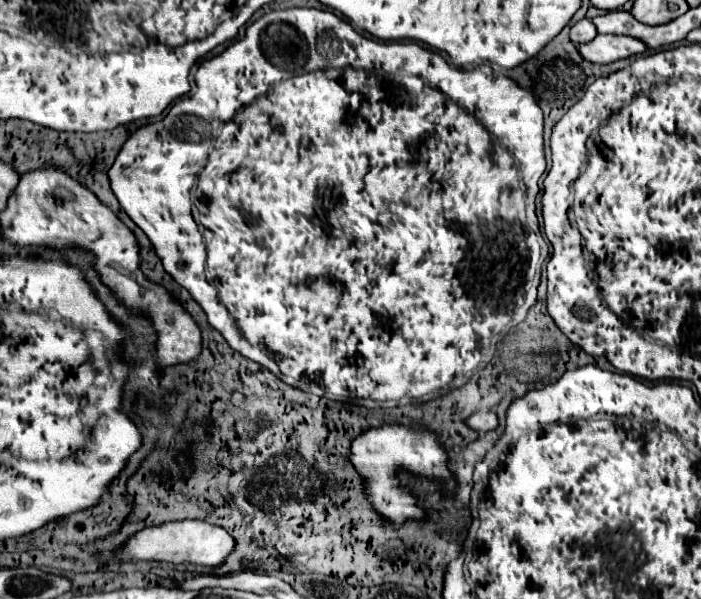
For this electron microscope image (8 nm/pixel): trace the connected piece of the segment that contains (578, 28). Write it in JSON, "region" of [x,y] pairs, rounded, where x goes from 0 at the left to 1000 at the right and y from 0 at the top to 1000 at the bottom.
{"region":[[[833,30],[827,37],[822,37],[816,47],[813,47],[813,67],[819,73],[839,73],[850,63],[850,43],[845,43],[845,33]]]}

